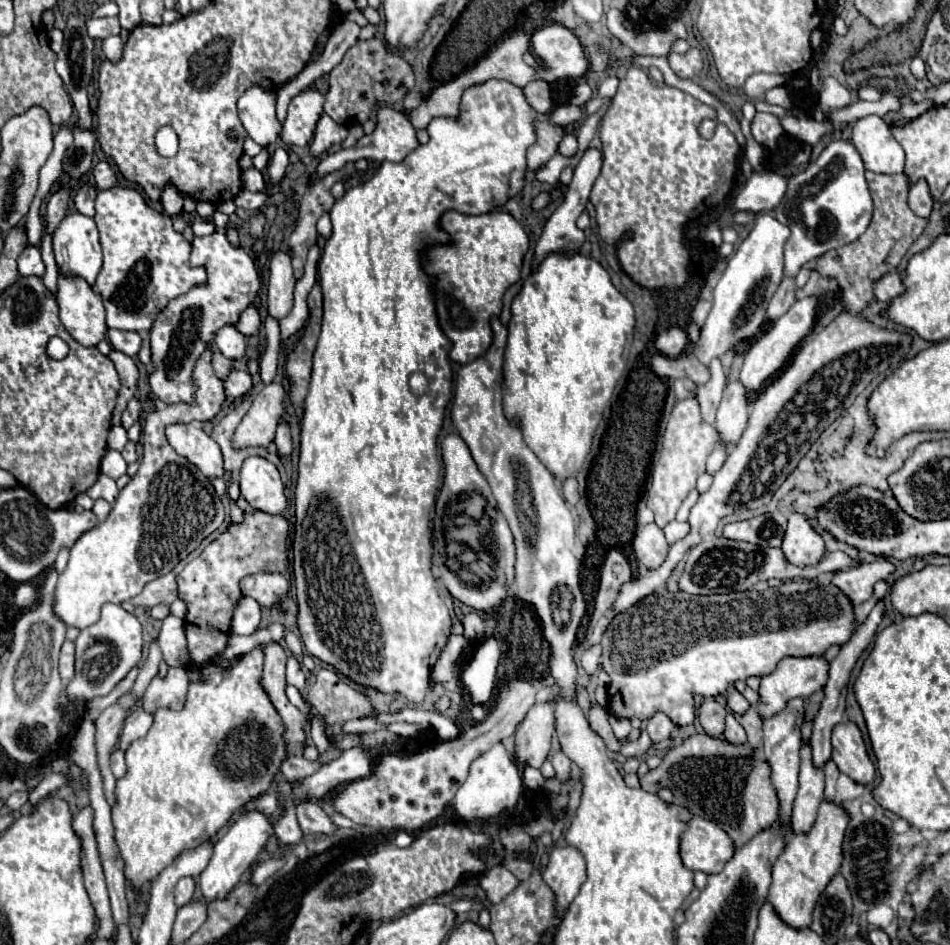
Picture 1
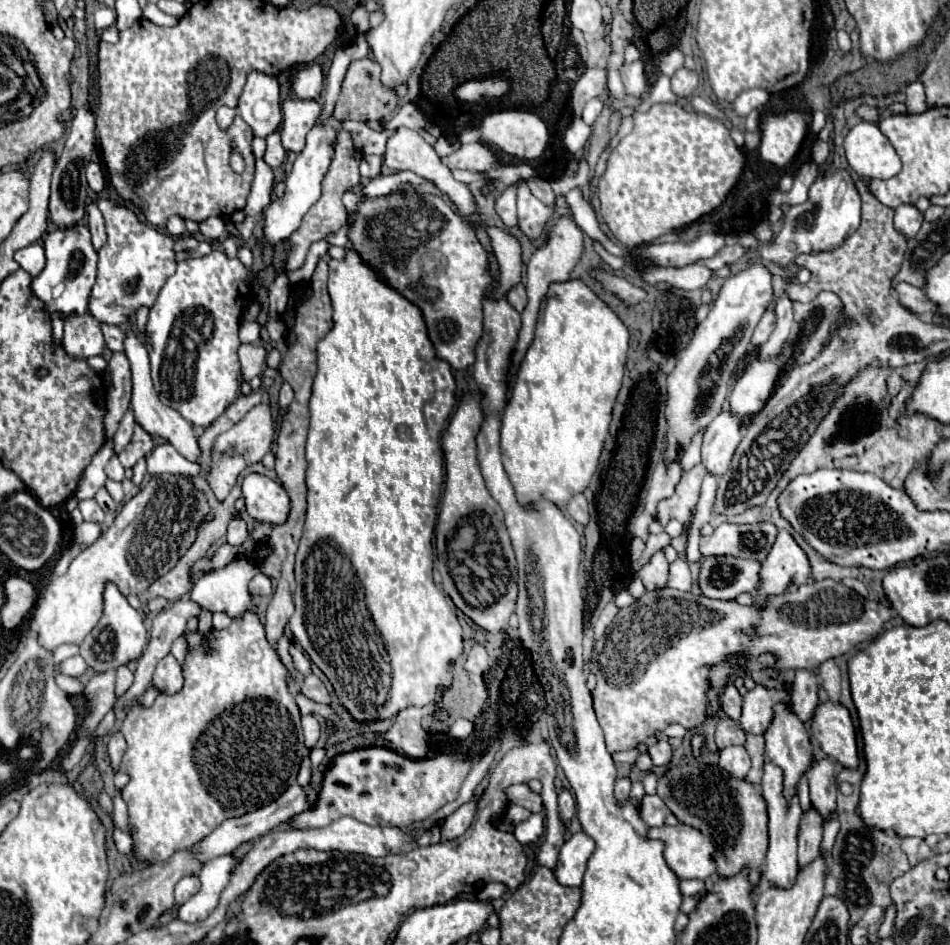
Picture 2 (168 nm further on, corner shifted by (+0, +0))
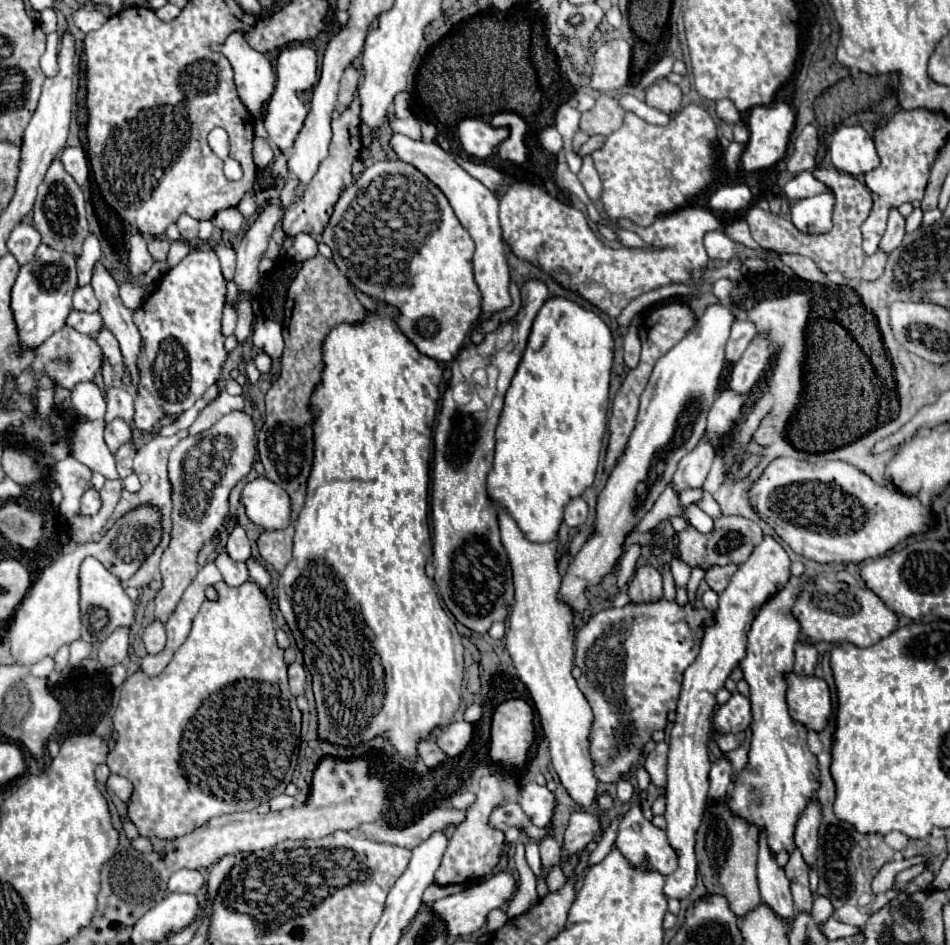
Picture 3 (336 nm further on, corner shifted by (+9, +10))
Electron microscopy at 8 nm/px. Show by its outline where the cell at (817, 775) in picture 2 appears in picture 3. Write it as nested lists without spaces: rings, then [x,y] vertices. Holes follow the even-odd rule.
[[[813,799],[809,803],[809,807],[805,809],[805,813],[801,815],[801,819],[797,823],[797,831],[795,831],[797,849],[801,851],[809,869],[813,869],[815,861],[817,861],[817,829],[819,829],[819,825],[821,825],[821,805],[817,803],[817,799]]]

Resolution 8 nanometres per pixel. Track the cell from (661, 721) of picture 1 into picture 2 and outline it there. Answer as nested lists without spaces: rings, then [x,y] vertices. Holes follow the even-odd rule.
[[[658,739],[656,745],[648,747],[648,753],[650,753],[656,767],[658,765],[668,765],[670,759],[672,759],[672,749],[670,749],[670,743],[666,739]]]

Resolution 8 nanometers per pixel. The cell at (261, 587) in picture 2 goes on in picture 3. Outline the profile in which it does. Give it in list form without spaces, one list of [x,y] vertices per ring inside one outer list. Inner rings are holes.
[[[221,551],[217,557],[215,557],[215,565],[217,569],[221,571],[223,575],[223,581],[231,587],[239,587],[241,583],[245,583],[249,579],[249,571],[245,567],[245,563],[241,561],[233,561],[225,551]]]

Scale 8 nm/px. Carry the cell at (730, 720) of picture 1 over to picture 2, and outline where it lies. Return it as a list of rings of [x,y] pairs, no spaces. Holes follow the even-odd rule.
[[[730,745],[720,751],[720,767],[732,777],[746,777],[750,769],[750,757],[744,745]]]

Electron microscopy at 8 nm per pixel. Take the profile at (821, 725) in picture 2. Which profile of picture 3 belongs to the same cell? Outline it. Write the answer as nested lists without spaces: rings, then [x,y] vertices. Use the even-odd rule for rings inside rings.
[[[795,671],[787,673],[785,681],[791,717],[813,731],[821,731],[831,715],[831,695],[827,683],[815,675],[797,675]]]

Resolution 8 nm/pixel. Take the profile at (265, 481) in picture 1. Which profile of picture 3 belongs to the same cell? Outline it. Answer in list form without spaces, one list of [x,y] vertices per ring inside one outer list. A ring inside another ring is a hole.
[[[257,477],[243,489],[243,505],[247,517],[267,531],[285,529],[291,521],[289,495],[265,477]]]

